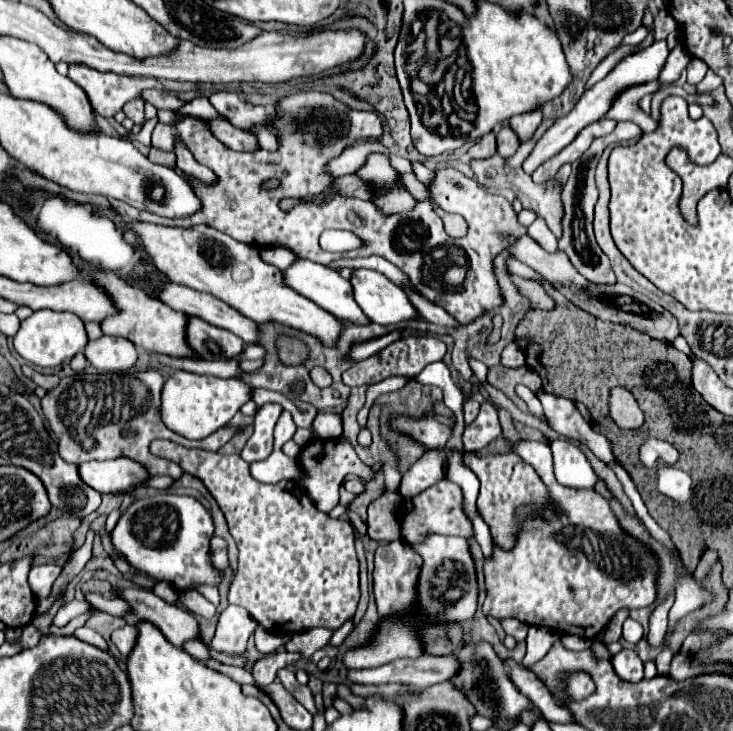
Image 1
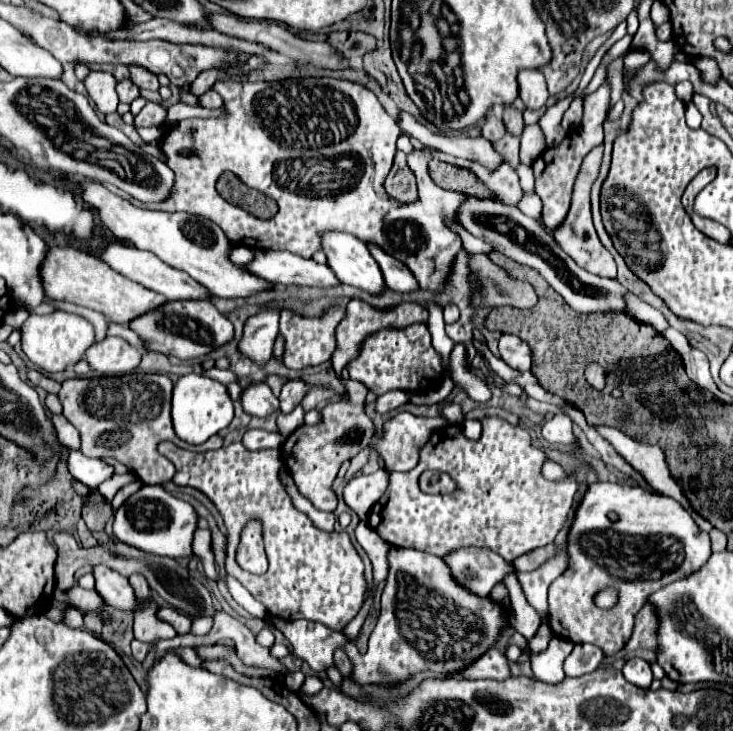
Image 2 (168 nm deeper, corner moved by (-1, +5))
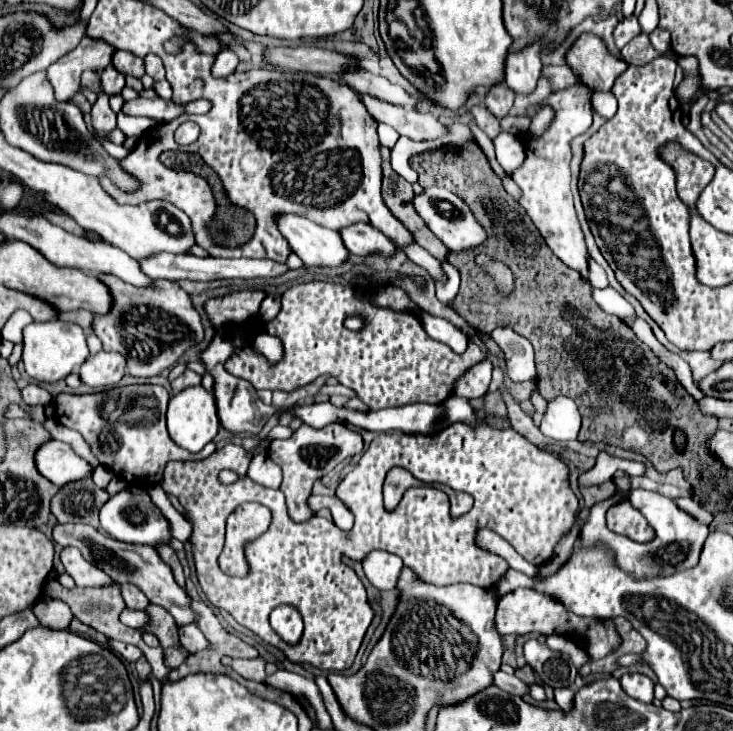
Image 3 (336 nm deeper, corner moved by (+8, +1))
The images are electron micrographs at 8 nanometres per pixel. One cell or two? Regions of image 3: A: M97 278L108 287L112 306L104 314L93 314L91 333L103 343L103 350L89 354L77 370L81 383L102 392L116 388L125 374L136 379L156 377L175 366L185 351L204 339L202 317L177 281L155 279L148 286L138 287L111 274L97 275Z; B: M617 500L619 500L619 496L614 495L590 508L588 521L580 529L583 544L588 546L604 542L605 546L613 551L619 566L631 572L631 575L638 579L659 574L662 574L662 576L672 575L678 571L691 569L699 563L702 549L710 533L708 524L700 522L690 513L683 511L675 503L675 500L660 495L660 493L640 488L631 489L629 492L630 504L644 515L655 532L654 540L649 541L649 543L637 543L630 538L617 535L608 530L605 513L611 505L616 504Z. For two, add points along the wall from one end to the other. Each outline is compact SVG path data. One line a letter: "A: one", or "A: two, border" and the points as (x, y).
A: two, border (103, 350), (116, 351), (125, 362), (126, 373)
B: one

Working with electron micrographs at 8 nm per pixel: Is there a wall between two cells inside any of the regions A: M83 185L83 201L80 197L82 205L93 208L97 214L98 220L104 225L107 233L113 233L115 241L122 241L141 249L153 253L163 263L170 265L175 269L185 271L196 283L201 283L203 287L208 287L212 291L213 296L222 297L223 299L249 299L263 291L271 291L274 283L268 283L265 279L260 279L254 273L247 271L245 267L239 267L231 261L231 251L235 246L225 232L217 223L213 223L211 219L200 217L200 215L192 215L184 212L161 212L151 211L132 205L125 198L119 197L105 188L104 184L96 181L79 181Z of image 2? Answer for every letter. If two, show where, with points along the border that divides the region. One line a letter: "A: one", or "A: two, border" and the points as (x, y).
A: one

